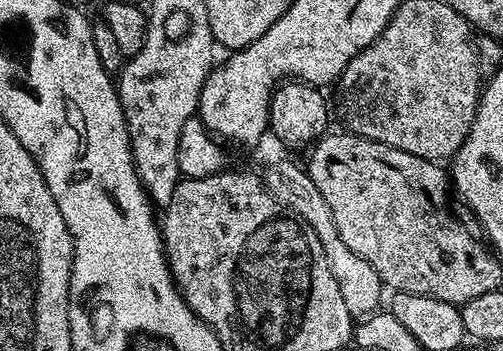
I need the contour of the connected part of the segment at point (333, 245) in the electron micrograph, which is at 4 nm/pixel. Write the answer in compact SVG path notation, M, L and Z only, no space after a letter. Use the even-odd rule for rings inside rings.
M281 160L278 164L269 164L263 171L265 187L292 215L302 219L323 242L323 250L327 254L327 266L331 266L331 274L335 274L335 282L339 282L339 294L343 294L343 302L347 302L347 310L355 318L370 316L372 312L382 307L381 291L383 285L375 266L371 262L363 262L355 250L347 248L347 242L339 238L339 230L335 230L335 222L331 218L331 209L327 206L327 198L319 194L315 182L311 182L308 171L289 160ZM286 204L286 205L285 205Z

